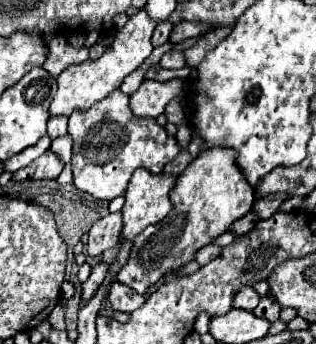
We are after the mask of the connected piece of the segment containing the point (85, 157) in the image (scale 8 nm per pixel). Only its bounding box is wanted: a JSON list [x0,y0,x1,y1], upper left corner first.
[68,90,180,200]

